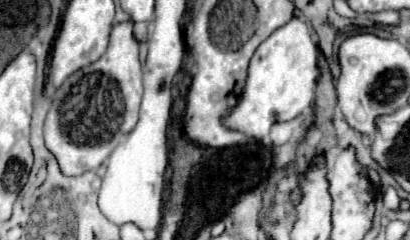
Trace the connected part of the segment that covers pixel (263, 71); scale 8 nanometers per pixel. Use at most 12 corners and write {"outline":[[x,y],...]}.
{"outline":[[303,20],[253,54],[223,126],[271,149],[314,105],[317,42]]}

